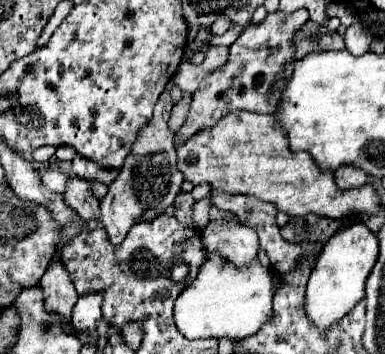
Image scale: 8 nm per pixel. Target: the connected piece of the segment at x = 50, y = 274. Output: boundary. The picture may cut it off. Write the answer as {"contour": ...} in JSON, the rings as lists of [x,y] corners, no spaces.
{"contour":[[[52,259],[40,287],[44,291],[44,301],[48,311],[56,311],[66,321],[70,321],[70,311],[78,299],[76,287],[72,287],[72,281],[68,281],[68,269],[64,267],[62,259]]]}

